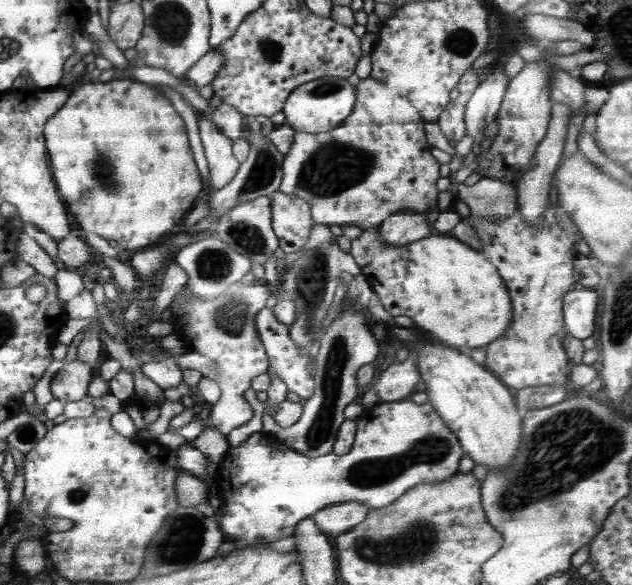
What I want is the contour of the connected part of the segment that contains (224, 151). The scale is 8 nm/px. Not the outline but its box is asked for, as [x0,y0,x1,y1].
[198,113,241,191]

